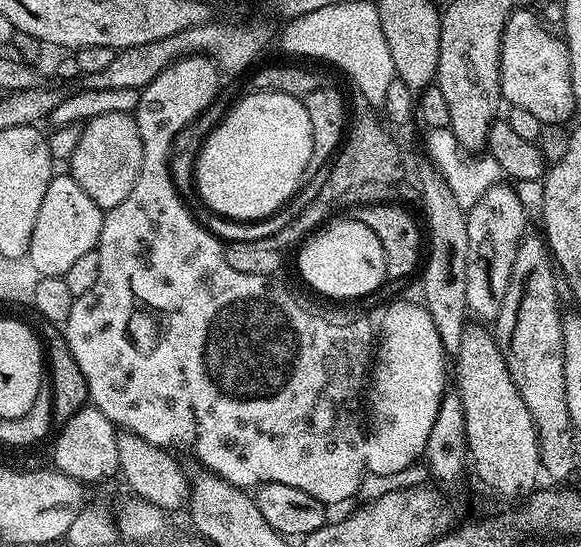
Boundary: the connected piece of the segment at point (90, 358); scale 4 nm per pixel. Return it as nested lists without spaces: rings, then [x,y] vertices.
[[[204,55],[179,57],[143,90],[135,110],[135,118],[139,127],[139,139],[143,143],[143,167],[139,167],[139,179],[135,179],[135,187],[131,187],[131,195],[119,203],[119,207],[105,213],[105,222],[99,235],[97,254],[99,255],[99,279],[87,291],[87,295],[74,297],[71,315],[67,315],[63,332],[71,347],[71,355],[75,355],[75,363],[83,370],[83,379],[87,379],[89,399],[97,406],[111,423],[126,433],[134,433],[147,442],[164,447],[189,449],[193,445],[193,453],[202,461],[208,472],[222,477],[227,483],[238,485],[249,491],[267,483],[287,483],[287,487],[299,487],[299,491],[307,491],[307,495],[315,495],[325,506],[340,506],[345,503],[345,485],[339,477],[333,477],[333,411],[339,411],[339,349],[343,327],[340,322],[331,321],[304,309],[287,290],[276,285],[276,280],[259,275],[243,275],[243,271],[234,271],[227,263],[226,246],[214,237],[196,216],[189,214],[184,205],[182,194],[177,192],[173,176],[169,170],[169,158],[176,143],[176,136],[217,96],[222,88],[223,74],[217,68],[216,61]]]

